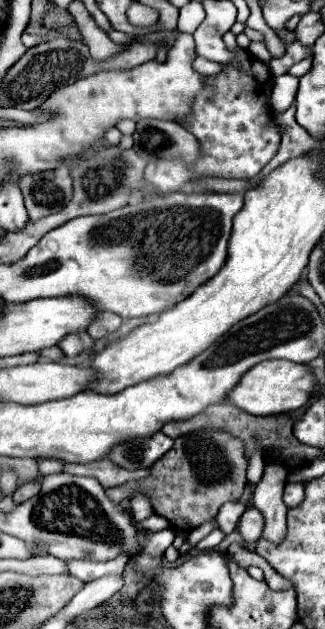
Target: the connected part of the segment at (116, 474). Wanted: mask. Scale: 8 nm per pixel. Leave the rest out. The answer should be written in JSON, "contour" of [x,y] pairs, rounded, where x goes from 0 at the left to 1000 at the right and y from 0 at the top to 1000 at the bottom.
{"contour":[[[332,728],[271,734],[271,738],[197,738],[197,750],[234,754],[234,757],[283,757],[295,760],[320,776],[388,769],[394,763],[431,763],[458,755],[455,746],[382,747],[338,734]]]}

